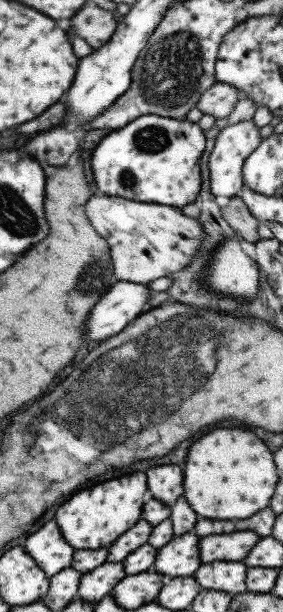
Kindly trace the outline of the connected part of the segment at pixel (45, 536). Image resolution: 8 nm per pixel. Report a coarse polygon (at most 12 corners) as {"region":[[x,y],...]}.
{"region":[[54,518],[22,550],[46,578],[70,567],[74,549]]}

